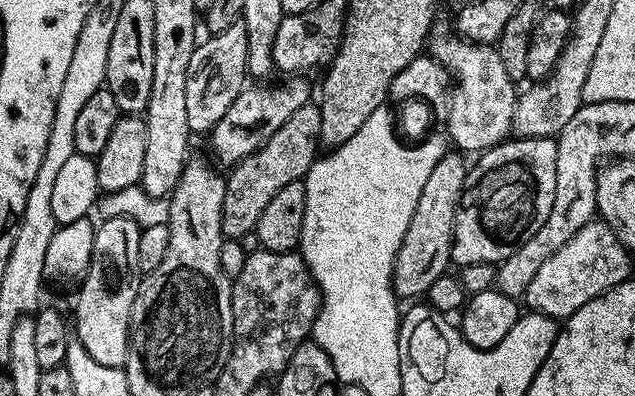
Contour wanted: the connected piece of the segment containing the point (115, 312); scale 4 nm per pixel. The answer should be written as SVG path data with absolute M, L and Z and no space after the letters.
M108 218L99 221L94 232L92 260L86 279L76 290L78 303L74 306L74 322L72 318L76 341L84 344L84 352L88 352L92 360L108 368L123 368L126 365L130 313L143 275L138 263L141 235L142 228L136 219Z

